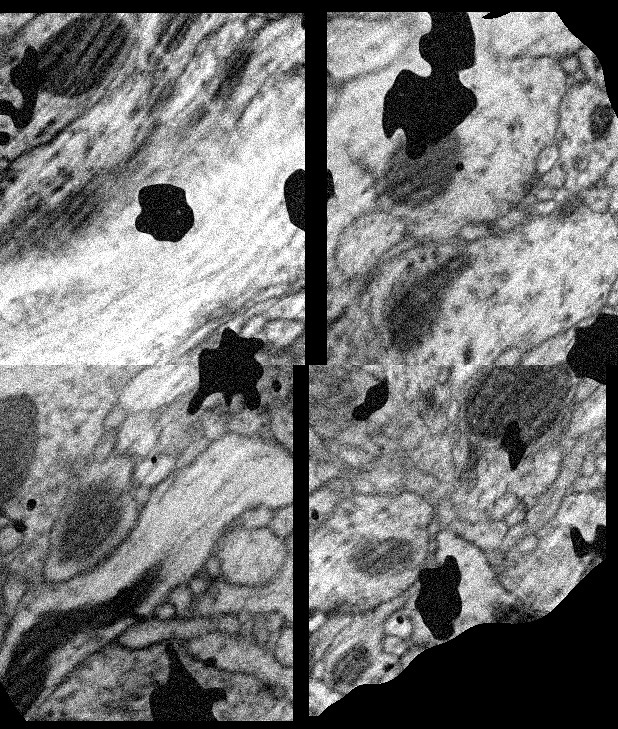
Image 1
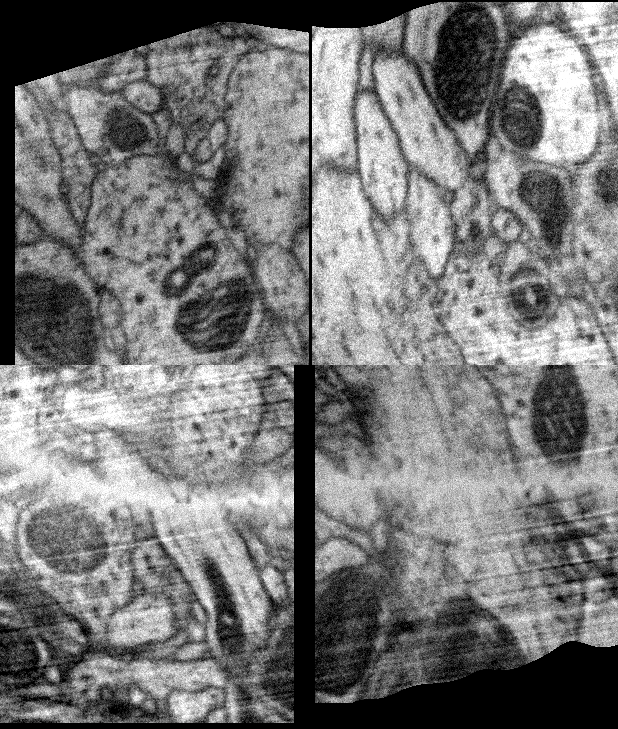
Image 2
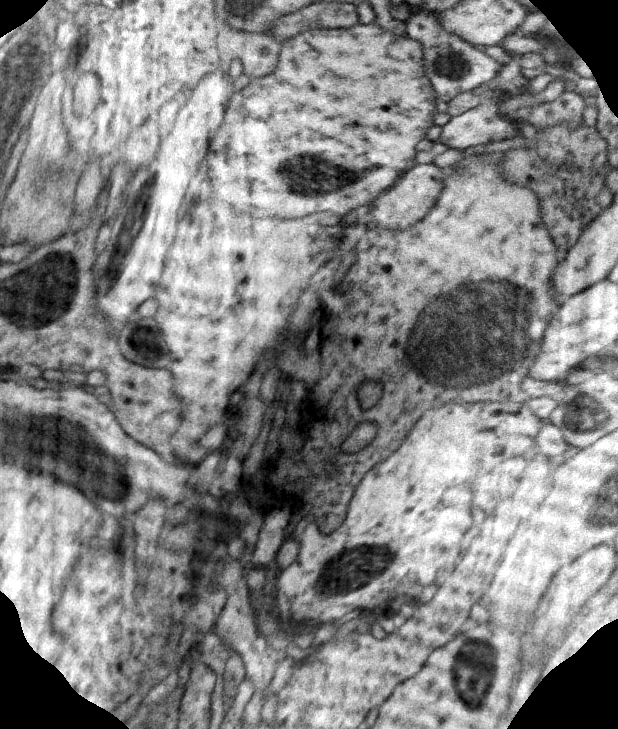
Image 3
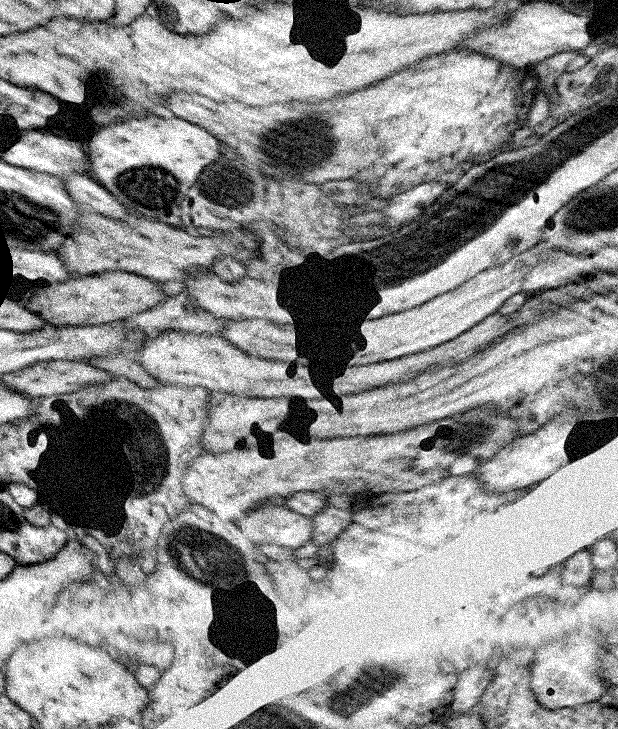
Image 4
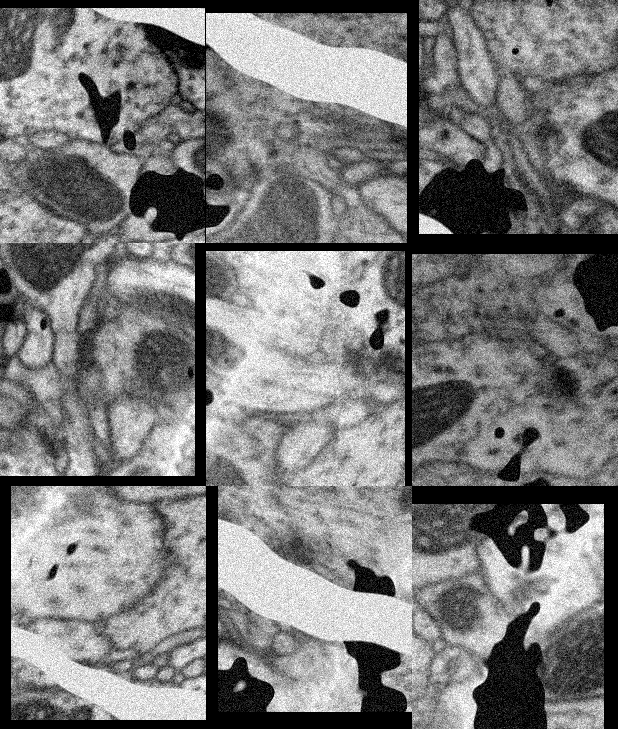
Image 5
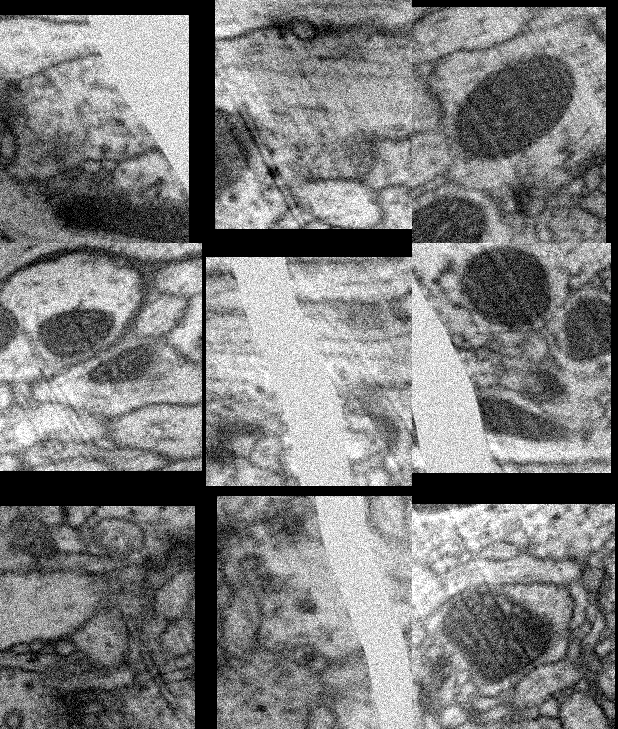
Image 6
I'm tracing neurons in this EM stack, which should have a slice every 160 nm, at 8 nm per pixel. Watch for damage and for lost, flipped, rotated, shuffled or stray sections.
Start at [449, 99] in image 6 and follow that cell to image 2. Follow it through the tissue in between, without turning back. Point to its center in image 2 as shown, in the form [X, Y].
[292, 120]

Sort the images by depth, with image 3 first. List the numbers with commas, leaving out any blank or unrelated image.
3, 5, 2, 1, 6, 4

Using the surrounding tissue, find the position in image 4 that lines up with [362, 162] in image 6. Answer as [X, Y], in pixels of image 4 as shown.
[466, 443]

